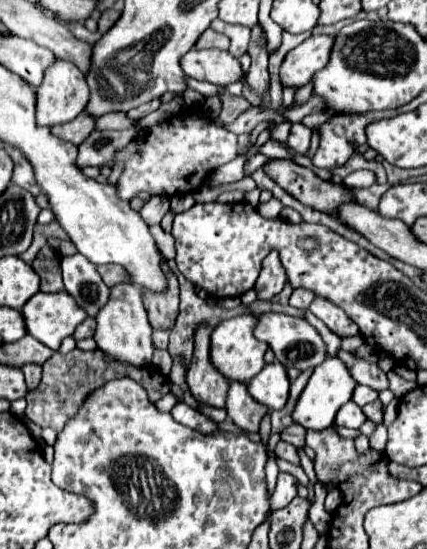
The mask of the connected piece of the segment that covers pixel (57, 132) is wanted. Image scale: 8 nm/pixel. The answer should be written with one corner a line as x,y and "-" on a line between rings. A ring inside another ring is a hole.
83,113
83,115
77,115
73,121
67,121
67,123
61,123
61,125
55,125
51,127
51,133
67,143
75,143
75,147
79,147
83,143
83,139
87,139
87,135
95,129
95,117

